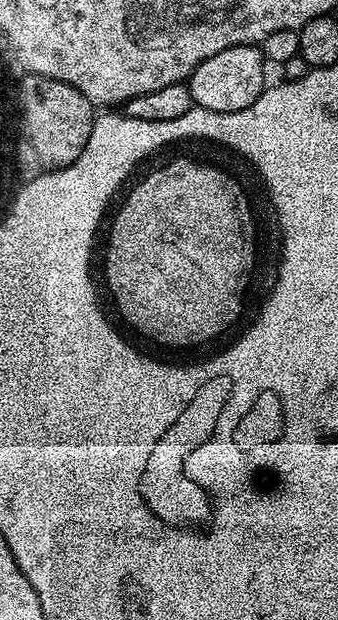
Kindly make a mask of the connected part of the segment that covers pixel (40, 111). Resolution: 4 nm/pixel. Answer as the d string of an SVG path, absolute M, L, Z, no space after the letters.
M33 74L23 75L22 116L20 122L31 128L35 148L42 160L49 165L62 165L74 160L78 152L88 146L88 134L96 119L95 105L80 90L60 82L56 78L44 78Z

